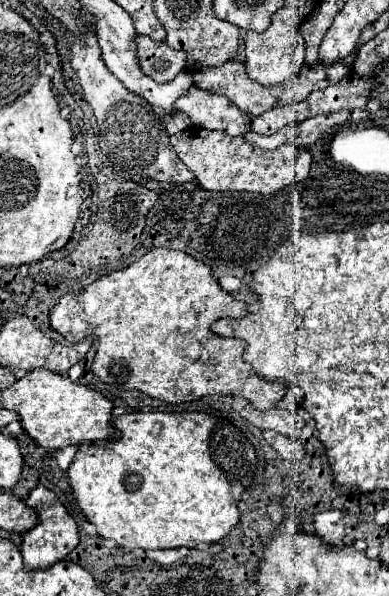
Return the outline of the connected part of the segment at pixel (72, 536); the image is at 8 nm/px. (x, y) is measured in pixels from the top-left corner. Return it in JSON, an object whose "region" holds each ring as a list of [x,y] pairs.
{"region":[[[45,486],[33,488],[25,502],[29,508],[33,508],[37,512],[37,524],[23,534],[23,544],[21,544],[23,562],[29,568],[41,570],[41,568],[49,568],[51,564],[55,564],[59,560],[65,560],[69,556],[69,552],[79,544],[79,532],[77,532],[75,520],[69,516],[63,502],[55,496],[55,492],[51,492]]]}

